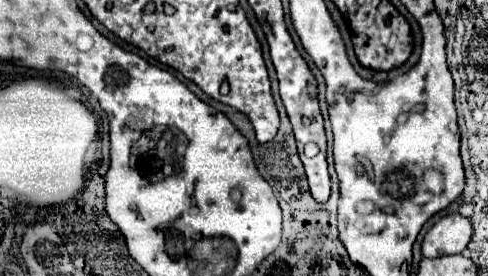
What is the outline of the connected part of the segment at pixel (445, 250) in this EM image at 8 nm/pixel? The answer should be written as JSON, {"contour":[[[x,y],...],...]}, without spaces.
{"contour":[[[451,213],[441,217],[423,237],[423,257],[441,257],[463,253],[471,239],[471,219]]]}

